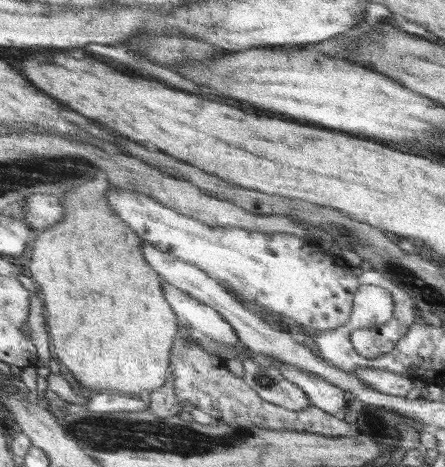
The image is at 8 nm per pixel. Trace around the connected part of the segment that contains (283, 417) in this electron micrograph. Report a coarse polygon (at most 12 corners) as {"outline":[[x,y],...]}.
{"outline":[[176,337],[173,388],[224,423],[328,438],[357,425],[270,403],[214,354]]}

